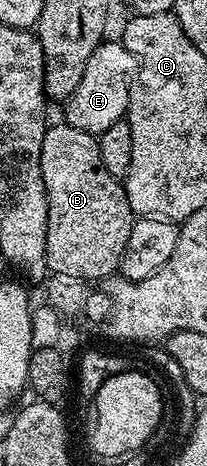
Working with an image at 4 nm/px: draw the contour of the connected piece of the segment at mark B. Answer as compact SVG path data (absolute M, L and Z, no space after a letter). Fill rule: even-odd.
M64 123L50 124L43 135L41 174L49 204L47 207L49 269L75 275L79 280L88 283L97 283L114 276L121 264L123 247L127 247L127 238L131 235L135 215L131 211L131 203L127 203L124 184L113 177L111 171L107 171L107 167L103 167L97 137L87 131L79 131L79 127L71 127Z

